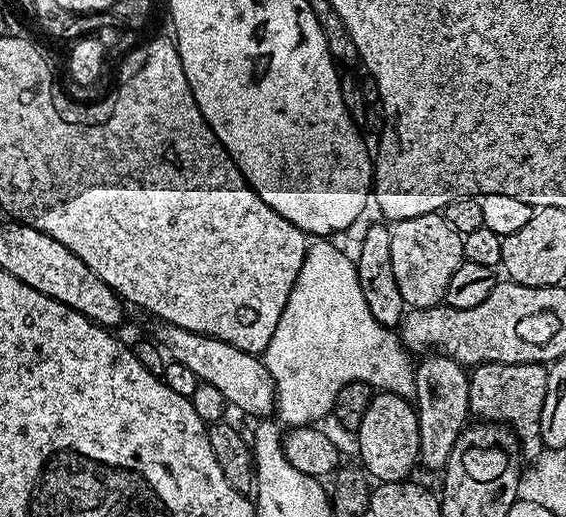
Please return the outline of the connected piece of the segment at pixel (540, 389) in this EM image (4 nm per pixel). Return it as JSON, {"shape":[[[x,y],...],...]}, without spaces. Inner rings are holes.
{"shape":[[[480,363],[469,372],[470,413],[510,428],[522,444],[522,453],[533,461],[542,454],[540,413],[548,389],[548,370],[540,363]]]}

